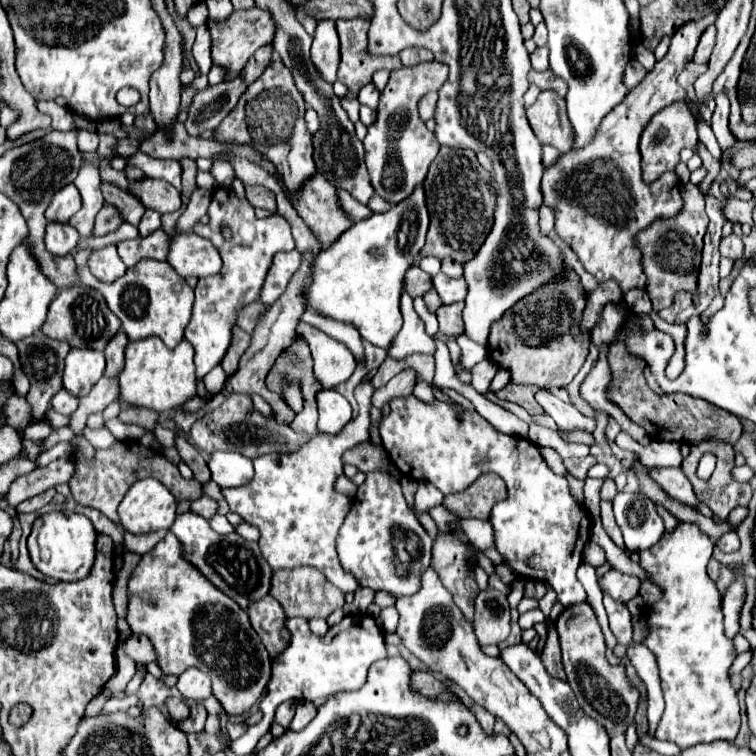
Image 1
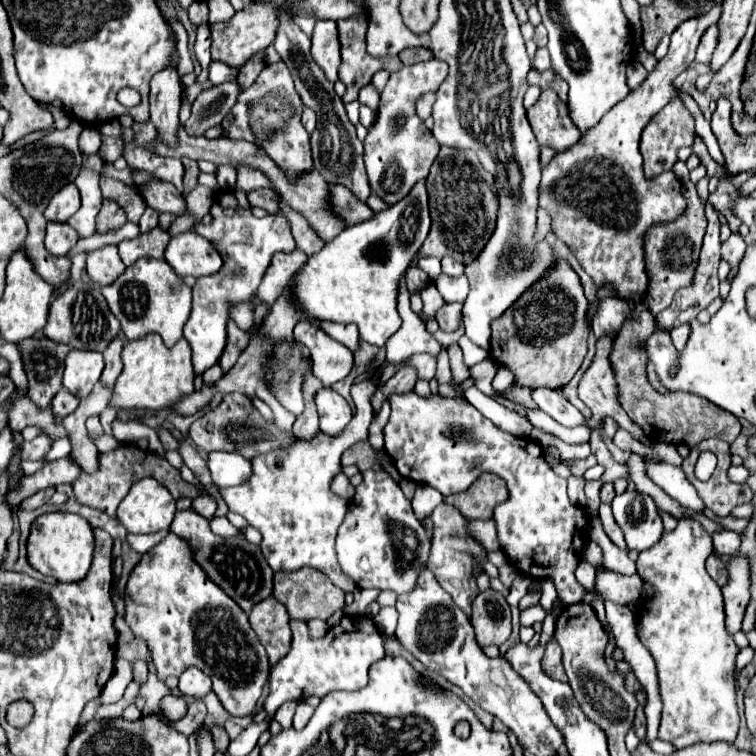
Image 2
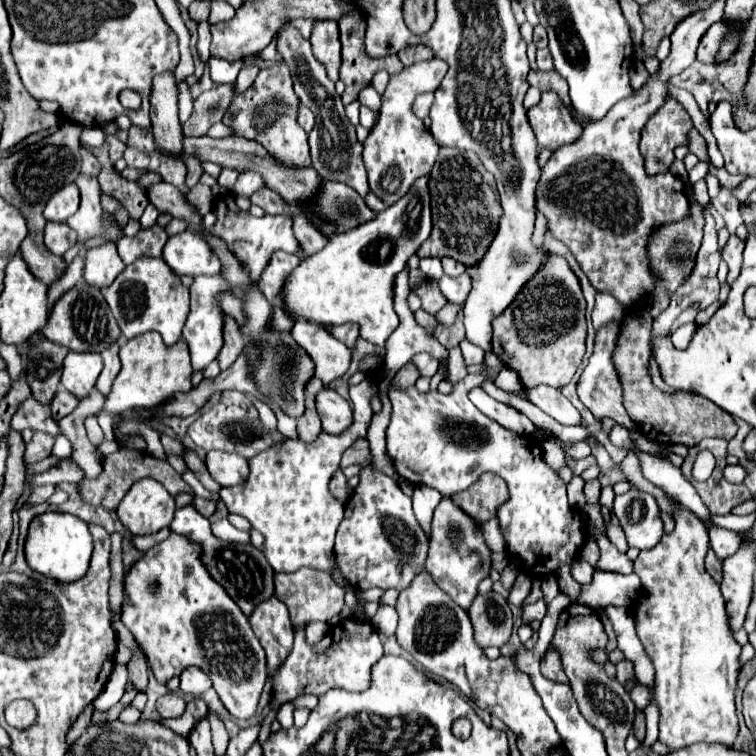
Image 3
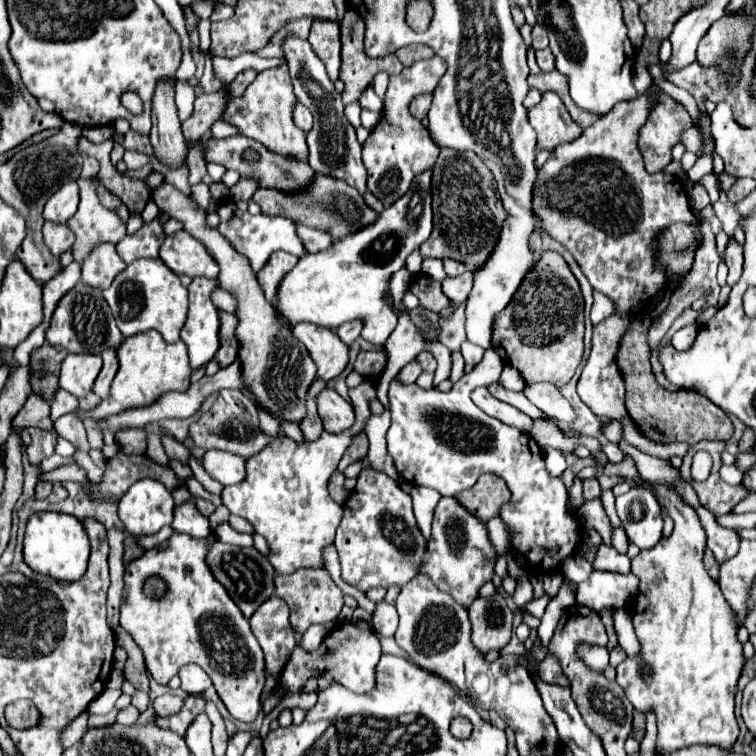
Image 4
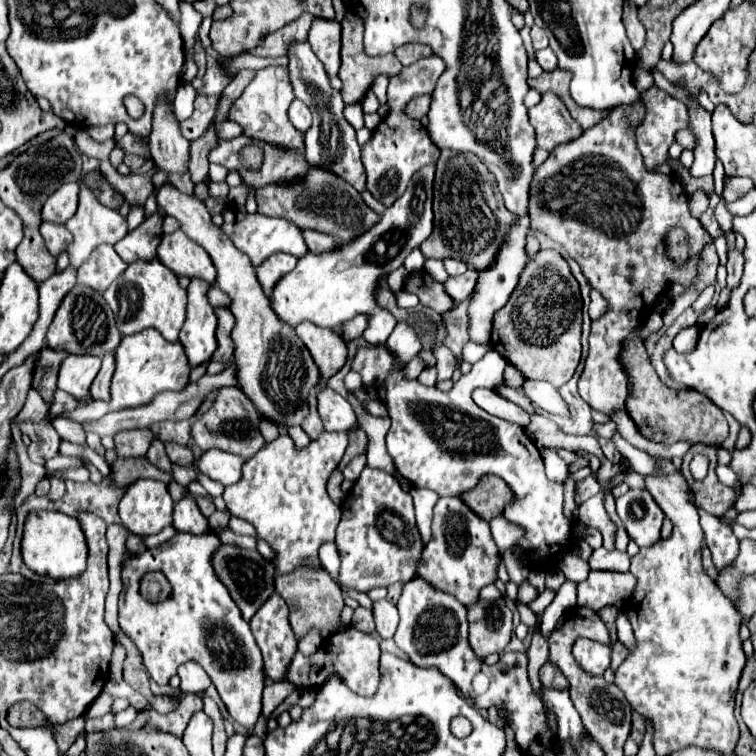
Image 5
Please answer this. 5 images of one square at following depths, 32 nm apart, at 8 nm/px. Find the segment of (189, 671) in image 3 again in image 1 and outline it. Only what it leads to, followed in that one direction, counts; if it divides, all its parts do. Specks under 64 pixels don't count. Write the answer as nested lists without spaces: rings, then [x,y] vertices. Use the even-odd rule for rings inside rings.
[[[190,668],[190,670],[182,672],[178,676],[176,688],[184,700],[192,700],[192,702],[202,702],[212,696],[210,678],[208,678],[208,674],[200,672],[198,668]]]

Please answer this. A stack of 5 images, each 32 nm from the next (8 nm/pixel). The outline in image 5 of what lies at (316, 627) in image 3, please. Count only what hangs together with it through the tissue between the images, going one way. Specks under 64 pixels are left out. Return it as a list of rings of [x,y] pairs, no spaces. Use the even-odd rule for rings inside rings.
[[[314,628],[314,630],[310,630],[310,632],[298,642],[298,648],[310,656],[310,654],[314,654],[314,652],[320,648],[320,644],[322,644],[322,636],[320,636],[320,632]]]

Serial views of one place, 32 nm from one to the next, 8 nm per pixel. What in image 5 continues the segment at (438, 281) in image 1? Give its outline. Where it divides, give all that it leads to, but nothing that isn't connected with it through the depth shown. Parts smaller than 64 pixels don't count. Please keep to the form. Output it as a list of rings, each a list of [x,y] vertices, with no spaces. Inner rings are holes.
[[[468,270],[468,272],[464,272],[464,274],[456,276],[456,278],[448,278],[448,280],[444,282],[446,294],[452,296],[452,300],[454,300],[456,304],[464,302],[464,300],[472,294],[472,288],[474,288],[474,284],[476,284],[476,276],[478,276],[476,270]]]

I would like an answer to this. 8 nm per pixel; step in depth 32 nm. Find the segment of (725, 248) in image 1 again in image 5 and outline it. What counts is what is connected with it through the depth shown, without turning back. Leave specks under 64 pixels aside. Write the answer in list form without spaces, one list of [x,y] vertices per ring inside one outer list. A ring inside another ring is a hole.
[[[736,246],[730,248],[728,250],[728,262],[726,262],[726,268],[728,268],[728,288],[736,288],[736,284],[740,284],[742,264],[744,264],[742,252]]]

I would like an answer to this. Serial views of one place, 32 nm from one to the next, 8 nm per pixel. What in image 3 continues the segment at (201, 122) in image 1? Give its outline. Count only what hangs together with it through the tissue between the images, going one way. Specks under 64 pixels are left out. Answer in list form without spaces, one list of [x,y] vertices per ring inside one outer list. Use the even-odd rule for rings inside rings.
[[[220,84],[208,92],[202,92],[194,100],[192,116],[188,118],[188,122],[184,122],[186,136],[204,136],[212,124],[222,120],[234,96],[234,84]]]

